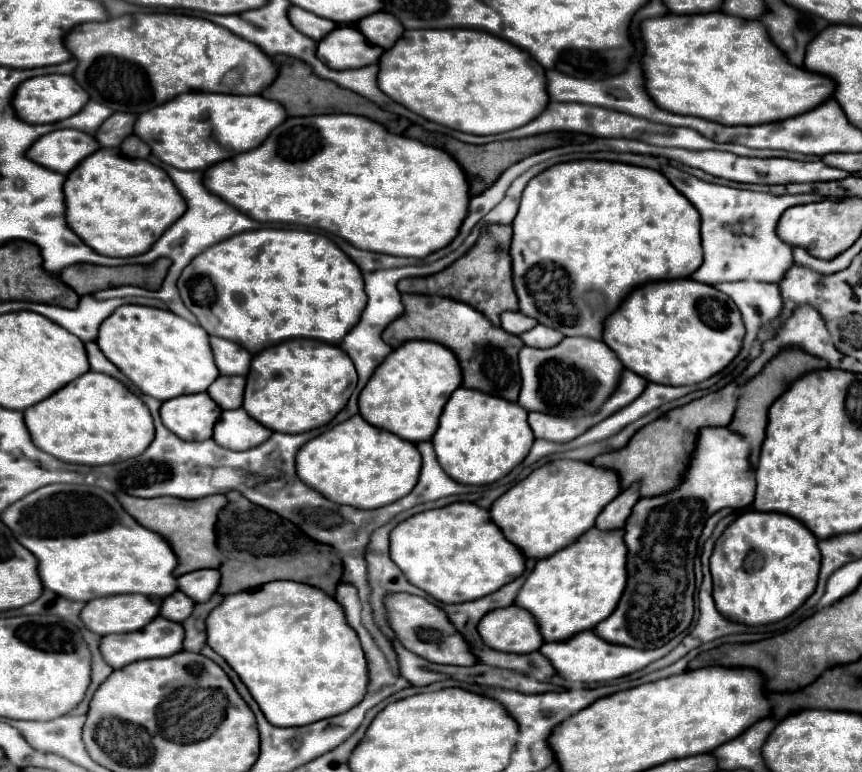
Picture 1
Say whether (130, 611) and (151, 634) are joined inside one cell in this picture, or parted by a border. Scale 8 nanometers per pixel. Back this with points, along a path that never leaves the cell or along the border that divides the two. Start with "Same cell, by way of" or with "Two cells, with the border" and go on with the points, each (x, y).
Two cells, with the border (103, 636), (139, 631), (140, 629), (146, 627), (146, 625), (149, 625), (150, 621), (153, 621), (156, 617), (159, 616)

